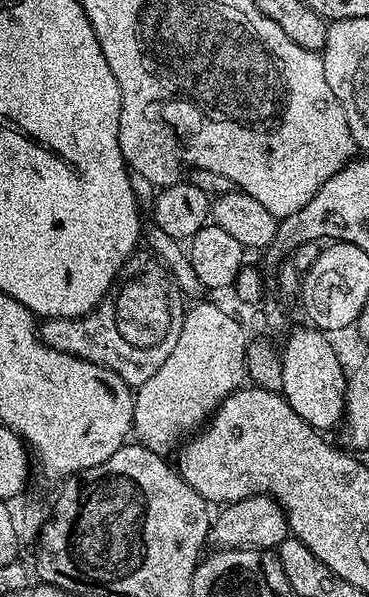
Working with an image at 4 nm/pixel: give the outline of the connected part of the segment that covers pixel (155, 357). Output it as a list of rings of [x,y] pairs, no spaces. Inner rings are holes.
[[[150,254],[131,256],[118,271],[122,288],[114,284],[110,286],[113,292],[118,292],[118,296],[126,296],[130,312],[118,312],[118,304],[105,297],[87,316],[54,318],[43,323],[40,328],[42,339],[56,350],[111,368],[120,374],[120,378],[124,378],[126,384],[137,386],[148,382],[148,378],[152,378],[152,374],[164,366],[168,354],[172,354],[176,347],[176,338],[180,338],[180,328],[166,328],[166,324],[142,324],[142,320],[134,320],[134,316],[138,316],[138,304],[134,304],[134,300],[142,296],[142,280],[146,280],[146,272],[150,272],[150,263],[154,259]]]

